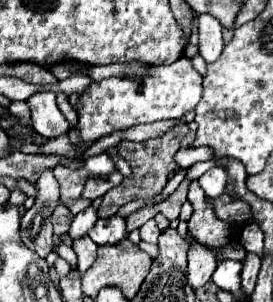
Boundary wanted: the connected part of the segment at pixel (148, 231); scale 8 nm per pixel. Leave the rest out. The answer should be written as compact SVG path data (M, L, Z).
M154 219L146 221L146 223L140 227L140 237L142 237L142 241L146 241L146 243L156 243L156 241L158 241L158 235L160 235L160 229L158 229L158 225L156 225Z

